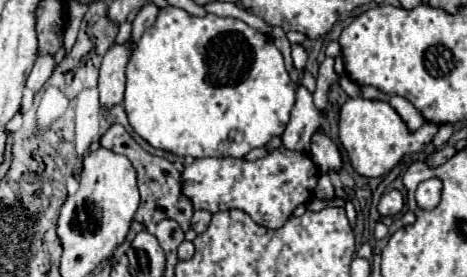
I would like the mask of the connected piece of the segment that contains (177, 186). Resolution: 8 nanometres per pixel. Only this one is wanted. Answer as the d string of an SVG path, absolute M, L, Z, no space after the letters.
M113 124L103 134L101 146L109 148L117 154L125 154L131 160L133 168L137 170L137 186L139 186L139 192L141 192L141 204L139 204L139 210L137 210L137 220L141 220L143 224L157 224L163 218L173 218L185 232L191 228L193 204L187 196L183 196L181 174L169 160L157 158L157 156L145 152L121 124Z

